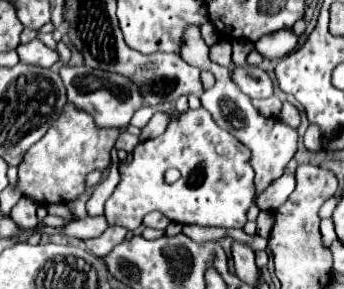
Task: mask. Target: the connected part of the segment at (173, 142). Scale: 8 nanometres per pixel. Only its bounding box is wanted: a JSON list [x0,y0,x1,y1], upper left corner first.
[105,107,253,229]

